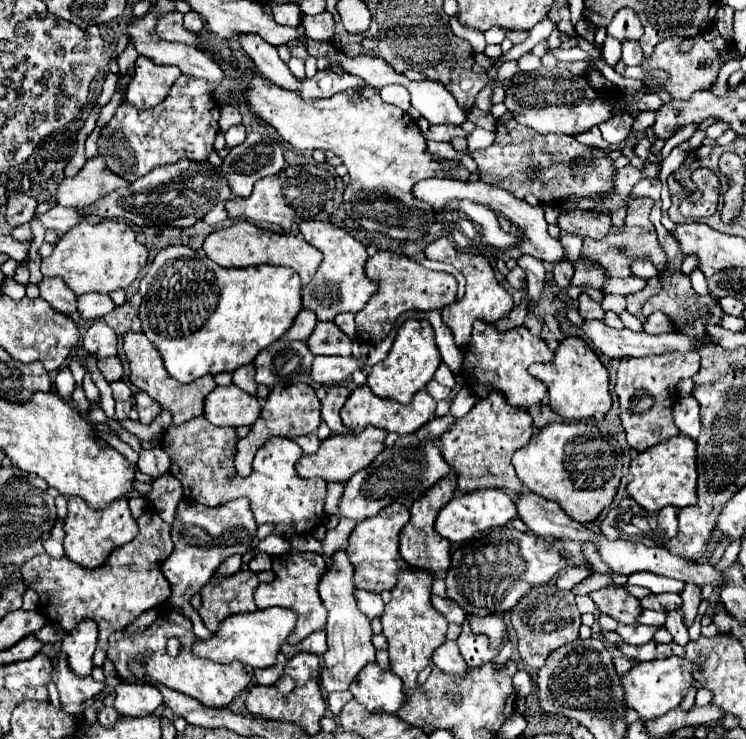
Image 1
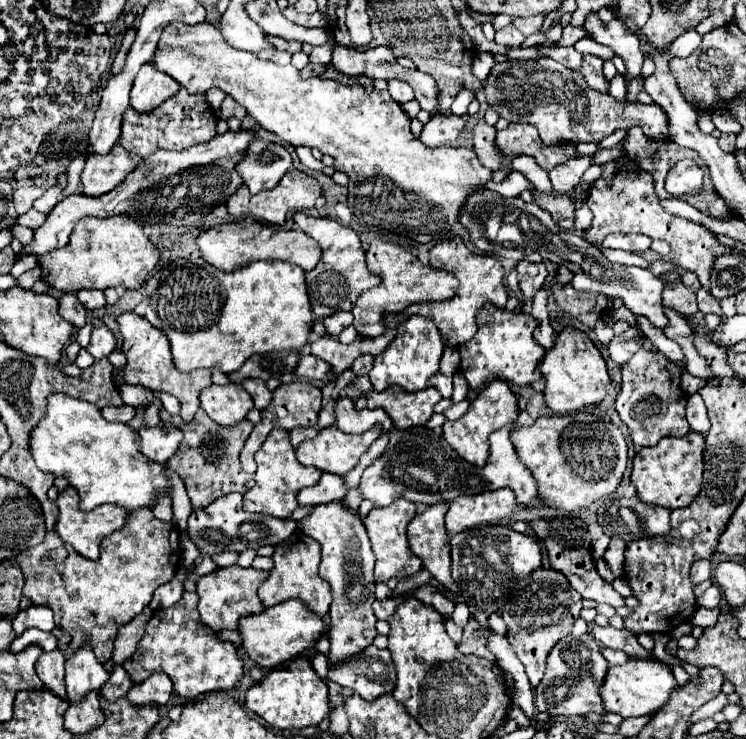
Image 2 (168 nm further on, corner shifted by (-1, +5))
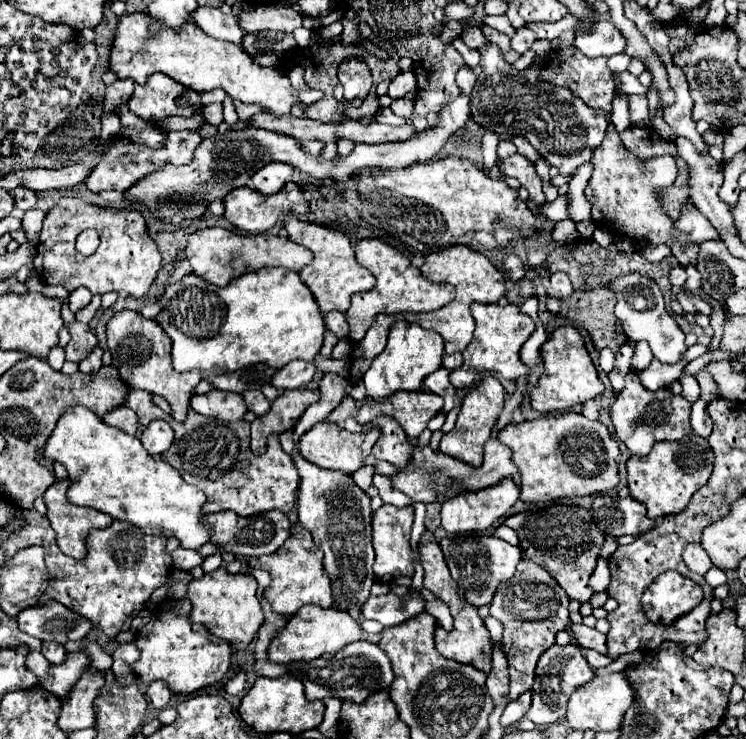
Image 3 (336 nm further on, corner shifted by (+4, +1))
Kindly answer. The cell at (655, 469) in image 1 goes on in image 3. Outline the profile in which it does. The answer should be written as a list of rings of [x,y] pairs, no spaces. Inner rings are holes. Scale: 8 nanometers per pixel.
[[[688,435],[680,441],[656,443],[648,457],[632,455],[628,459],[626,469],[628,469],[630,495],[648,507],[646,515],[650,519],[680,513],[686,509],[696,489],[700,489],[708,481],[714,467],[712,459],[714,459],[714,453],[708,445],[708,439],[698,435]]]

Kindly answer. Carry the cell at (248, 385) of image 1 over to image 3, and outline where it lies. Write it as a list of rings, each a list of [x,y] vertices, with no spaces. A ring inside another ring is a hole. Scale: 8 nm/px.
[[[256,389],[244,391],[244,401],[248,405],[248,411],[252,411],[254,415],[264,415],[270,409],[270,401],[262,395],[262,391],[256,391]]]

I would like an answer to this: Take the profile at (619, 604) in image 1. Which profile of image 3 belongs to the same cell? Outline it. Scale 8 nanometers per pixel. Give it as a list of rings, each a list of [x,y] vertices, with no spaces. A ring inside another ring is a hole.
[[[568,503],[534,505],[526,511],[506,517],[504,525],[518,533],[518,547],[524,551],[524,555],[546,569],[550,577],[556,579],[556,583],[566,591],[568,599],[576,599],[580,603],[590,601],[592,591],[588,589],[588,579],[596,567],[604,533],[598,529],[588,509]]]

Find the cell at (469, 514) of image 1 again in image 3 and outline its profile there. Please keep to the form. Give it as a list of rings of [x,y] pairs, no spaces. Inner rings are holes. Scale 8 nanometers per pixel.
[[[508,479],[508,481],[500,481],[500,485],[492,485],[488,489],[480,489],[476,493],[462,493],[458,497],[452,497],[448,501],[442,503],[442,527],[448,533],[468,533],[468,531],[484,531],[488,529],[496,519],[500,519],[518,499],[520,489],[518,485]]]

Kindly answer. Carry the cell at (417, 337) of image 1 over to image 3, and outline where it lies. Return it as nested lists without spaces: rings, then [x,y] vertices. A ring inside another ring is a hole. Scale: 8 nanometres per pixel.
[[[396,321],[390,327],[386,349],[372,361],[370,369],[364,373],[364,385],[372,399],[390,397],[396,391],[418,391],[420,383],[436,369],[442,367],[444,343],[436,331],[422,329],[416,323]]]

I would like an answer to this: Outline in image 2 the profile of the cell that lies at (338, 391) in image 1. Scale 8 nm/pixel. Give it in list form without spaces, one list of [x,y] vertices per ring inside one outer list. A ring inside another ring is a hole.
[[[339,397],[335,403],[335,425],[345,431],[345,433],[363,433],[367,429],[371,429],[373,425],[382,425],[383,433],[390,433],[393,429],[391,419],[387,417],[387,413],[383,413],[383,409],[361,409],[357,411],[353,407],[351,397]]]

